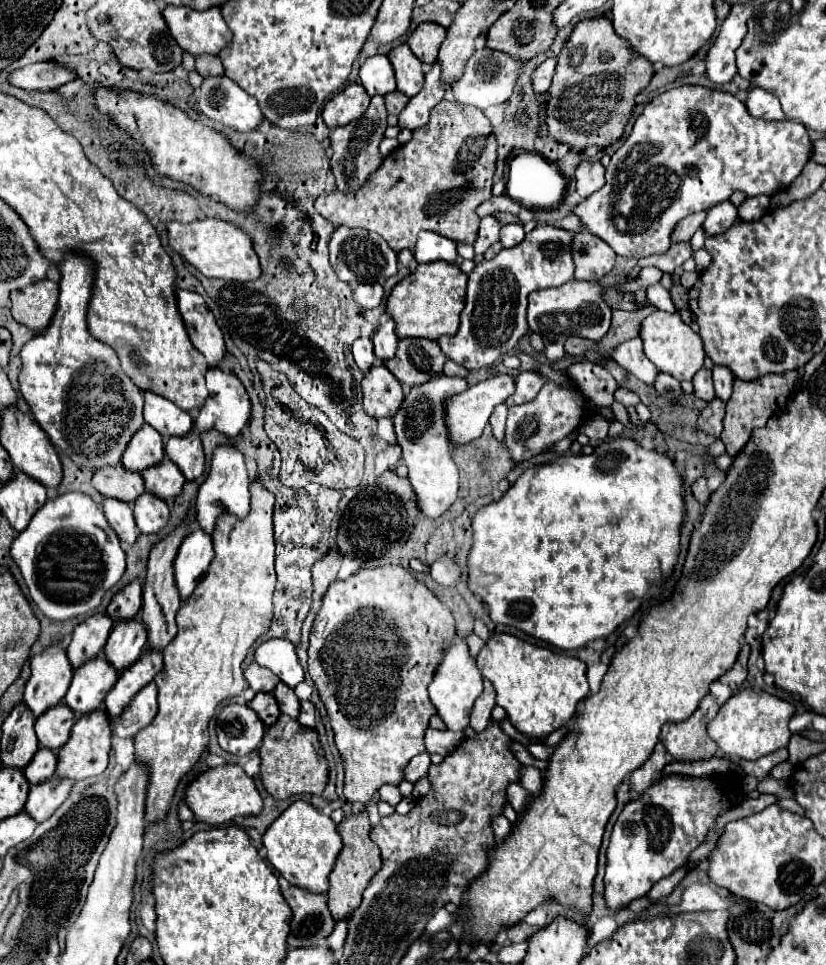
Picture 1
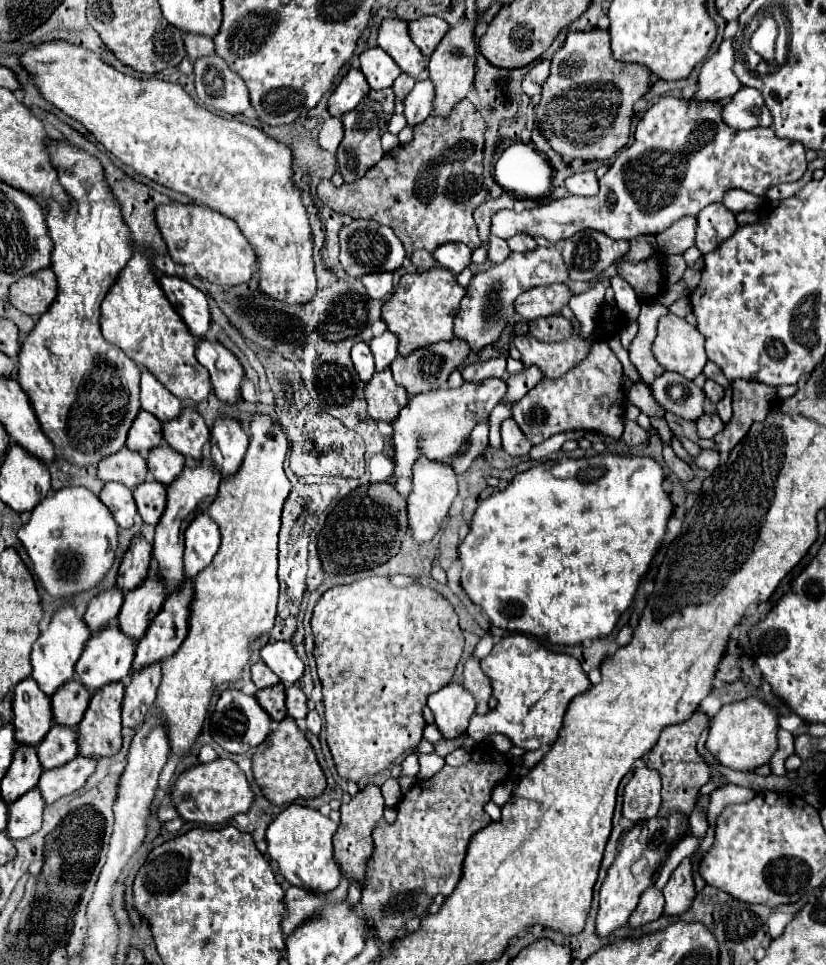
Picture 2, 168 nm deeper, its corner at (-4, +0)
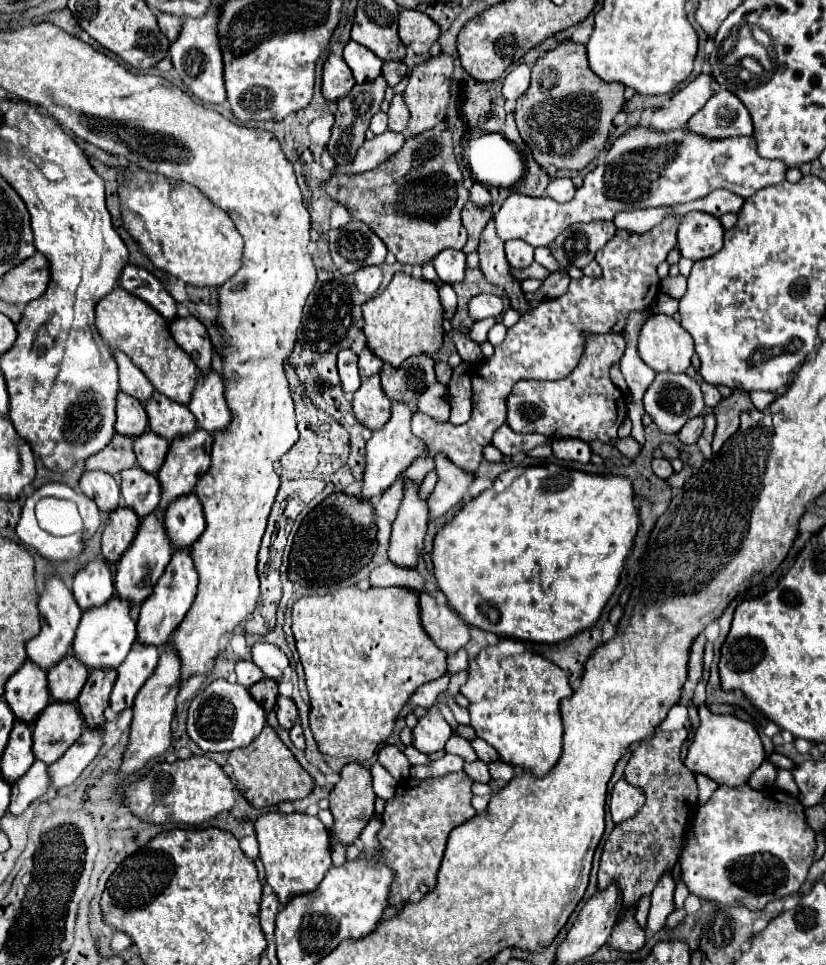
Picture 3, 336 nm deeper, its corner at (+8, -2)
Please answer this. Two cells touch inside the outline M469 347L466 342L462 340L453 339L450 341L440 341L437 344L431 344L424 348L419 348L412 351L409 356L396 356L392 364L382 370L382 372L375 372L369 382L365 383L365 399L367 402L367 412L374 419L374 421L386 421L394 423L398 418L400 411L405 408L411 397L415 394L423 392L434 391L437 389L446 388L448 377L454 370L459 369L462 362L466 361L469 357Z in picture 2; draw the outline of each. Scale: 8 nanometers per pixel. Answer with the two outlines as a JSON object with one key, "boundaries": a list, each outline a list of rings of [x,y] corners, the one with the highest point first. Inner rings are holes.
{"boundaries":[[[[462,340],[440,341],[437,344],[416,349],[409,356],[396,356],[389,367],[396,384],[406,389],[411,398],[415,394],[446,388],[450,373],[459,369],[462,362],[465,362],[466,358],[469,357],[469,353],[471,353],[469,347]]],[[[391,368],[375,372],[369,382],[365,383],[367,412],[374,421],[394,423],[400,411],[410,401],[406,389],[396,384]]]]}

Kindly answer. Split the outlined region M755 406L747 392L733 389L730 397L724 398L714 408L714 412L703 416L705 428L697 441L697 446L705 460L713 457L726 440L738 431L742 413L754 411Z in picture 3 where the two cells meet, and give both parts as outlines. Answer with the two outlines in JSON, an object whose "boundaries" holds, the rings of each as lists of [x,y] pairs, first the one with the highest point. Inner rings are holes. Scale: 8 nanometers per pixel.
{"boundaries":[[[[733,389],[730,397],[722,397],[713,412],[716,424],[711,449],[714,454],[722,448],[726,440],[738,431],[742,413],[754,410],[755,406],[752,404],[749,393],[742,389]]],[[[713,413],[703,416],[705,420],[705,428],[697,441],[697,446],[702,452],[705,460],[708,460],[710,457],[713,457],[714,453],[711,449],[711,444],[713,441],[713,434],[715,431],[715,416]]]]}

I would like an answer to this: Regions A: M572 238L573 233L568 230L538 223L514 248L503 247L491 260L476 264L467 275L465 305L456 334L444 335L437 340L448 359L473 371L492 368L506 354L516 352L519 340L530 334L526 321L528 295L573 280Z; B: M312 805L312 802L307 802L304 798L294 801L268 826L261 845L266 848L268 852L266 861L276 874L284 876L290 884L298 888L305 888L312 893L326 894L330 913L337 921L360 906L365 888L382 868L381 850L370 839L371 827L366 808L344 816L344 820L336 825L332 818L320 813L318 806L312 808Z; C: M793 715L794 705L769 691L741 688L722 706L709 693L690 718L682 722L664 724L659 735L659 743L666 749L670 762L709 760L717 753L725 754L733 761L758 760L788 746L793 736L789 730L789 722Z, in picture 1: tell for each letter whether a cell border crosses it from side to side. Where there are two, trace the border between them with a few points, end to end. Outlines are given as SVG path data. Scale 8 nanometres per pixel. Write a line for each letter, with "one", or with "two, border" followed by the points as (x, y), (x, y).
A: one
B: two, border (336, 825), (342, 845), (328, 874), (329, 886), (326, 893)
C: two, border (721, 706), (706, 725), (706, 731), (719, 752)

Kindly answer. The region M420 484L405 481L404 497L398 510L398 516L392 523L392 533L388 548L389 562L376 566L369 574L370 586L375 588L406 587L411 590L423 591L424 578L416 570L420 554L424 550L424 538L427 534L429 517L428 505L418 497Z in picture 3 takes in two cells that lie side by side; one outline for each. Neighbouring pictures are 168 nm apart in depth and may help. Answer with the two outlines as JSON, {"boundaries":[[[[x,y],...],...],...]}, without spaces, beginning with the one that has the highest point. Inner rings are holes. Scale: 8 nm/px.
{"boundaries":[[[[405,481],[404,497],[391,526],[388,558],[401,568],[416,569],[424,550],[429,517],[426,501],[418,497],[420,487],[416,482]]],[[[386,562],[376,566],[369,574],[370,586],[375,588],[384,587],[406,587],[411,590],[423,591],[424,578],[416,569],[401,568]]]]}

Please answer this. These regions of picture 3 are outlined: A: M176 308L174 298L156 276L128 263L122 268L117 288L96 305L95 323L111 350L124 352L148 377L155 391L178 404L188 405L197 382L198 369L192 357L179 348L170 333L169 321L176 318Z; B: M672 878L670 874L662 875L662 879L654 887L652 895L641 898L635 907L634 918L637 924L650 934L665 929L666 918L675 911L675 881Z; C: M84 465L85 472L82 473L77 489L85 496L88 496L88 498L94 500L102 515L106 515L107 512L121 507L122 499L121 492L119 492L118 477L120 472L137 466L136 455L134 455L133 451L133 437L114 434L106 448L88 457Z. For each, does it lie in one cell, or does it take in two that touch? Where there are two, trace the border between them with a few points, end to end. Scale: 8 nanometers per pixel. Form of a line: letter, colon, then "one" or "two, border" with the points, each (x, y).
A: two, border (117, 287), (121, 287), (141, 298), (168, 321)
B: two, border (651, 895), (646, 917), (646, 929)
C: two, border (85, 470), (107, 471), (117, 478)

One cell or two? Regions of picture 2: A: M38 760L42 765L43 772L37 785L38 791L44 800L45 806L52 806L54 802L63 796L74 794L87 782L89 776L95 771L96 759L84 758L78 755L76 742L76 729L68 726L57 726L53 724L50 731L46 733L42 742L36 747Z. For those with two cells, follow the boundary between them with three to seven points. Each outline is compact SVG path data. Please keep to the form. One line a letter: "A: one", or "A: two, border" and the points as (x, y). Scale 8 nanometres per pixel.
A: two, border (77, 755), (62, 765), (43, 771)

